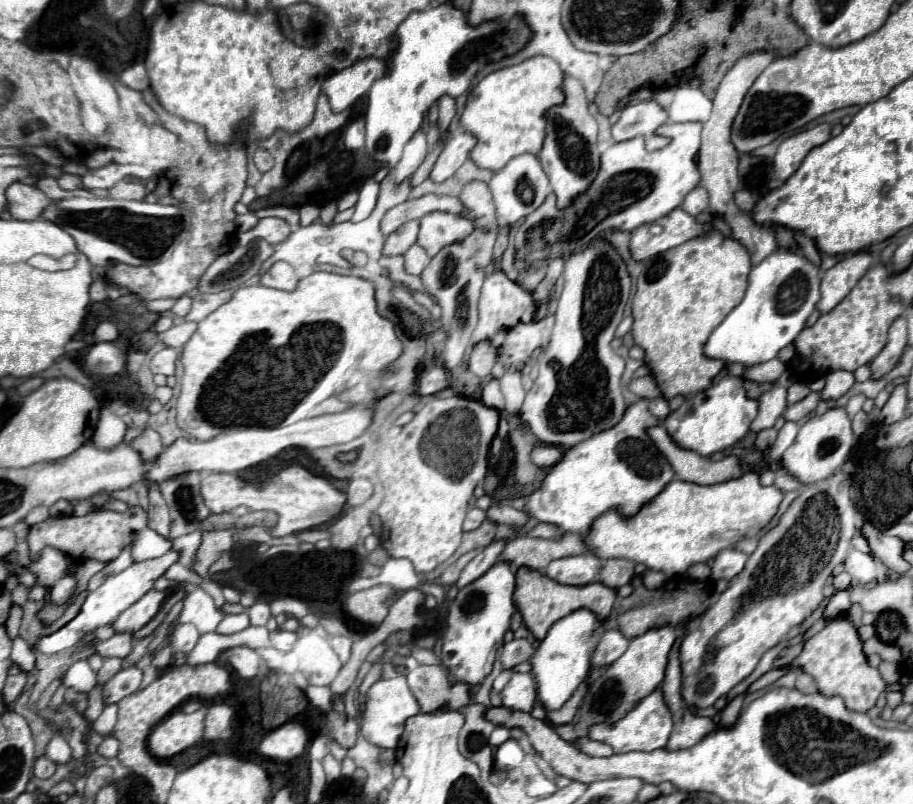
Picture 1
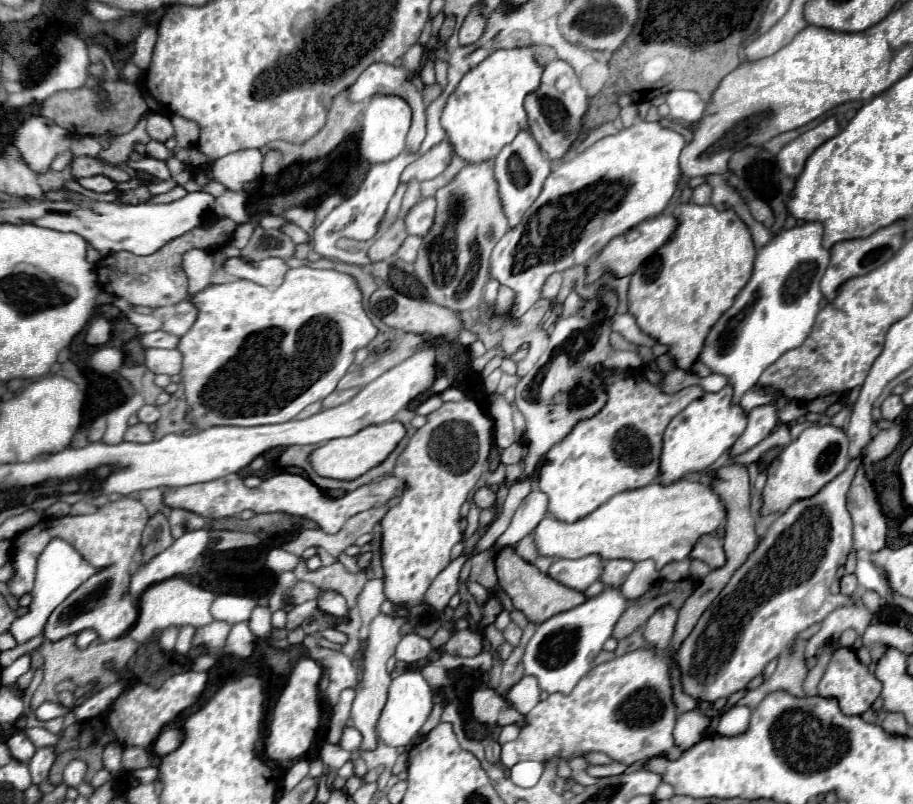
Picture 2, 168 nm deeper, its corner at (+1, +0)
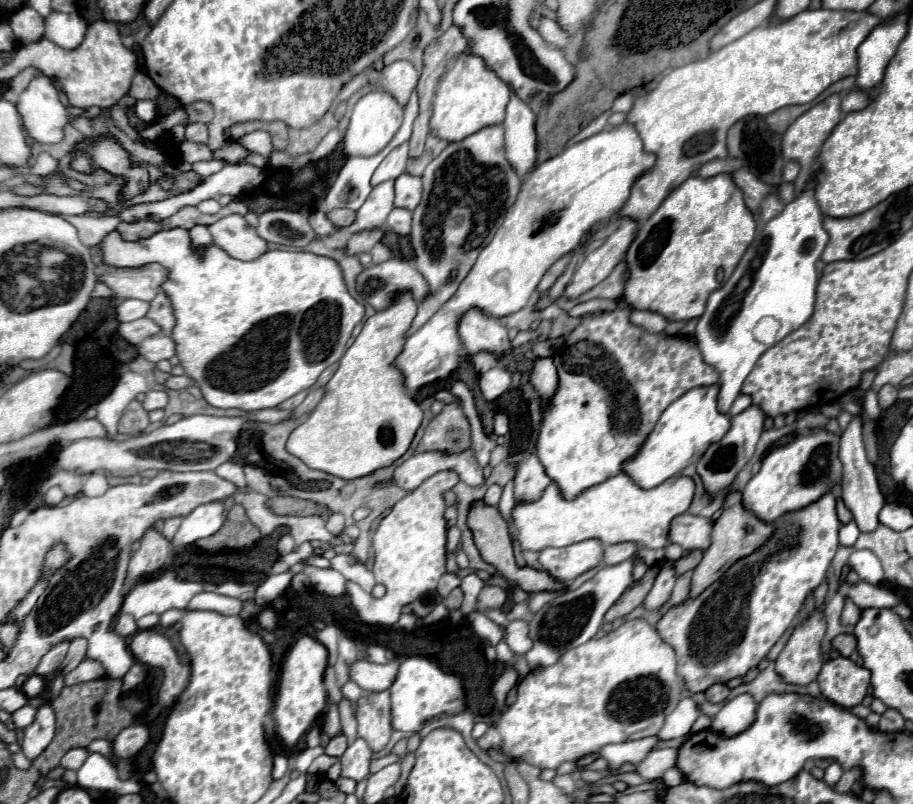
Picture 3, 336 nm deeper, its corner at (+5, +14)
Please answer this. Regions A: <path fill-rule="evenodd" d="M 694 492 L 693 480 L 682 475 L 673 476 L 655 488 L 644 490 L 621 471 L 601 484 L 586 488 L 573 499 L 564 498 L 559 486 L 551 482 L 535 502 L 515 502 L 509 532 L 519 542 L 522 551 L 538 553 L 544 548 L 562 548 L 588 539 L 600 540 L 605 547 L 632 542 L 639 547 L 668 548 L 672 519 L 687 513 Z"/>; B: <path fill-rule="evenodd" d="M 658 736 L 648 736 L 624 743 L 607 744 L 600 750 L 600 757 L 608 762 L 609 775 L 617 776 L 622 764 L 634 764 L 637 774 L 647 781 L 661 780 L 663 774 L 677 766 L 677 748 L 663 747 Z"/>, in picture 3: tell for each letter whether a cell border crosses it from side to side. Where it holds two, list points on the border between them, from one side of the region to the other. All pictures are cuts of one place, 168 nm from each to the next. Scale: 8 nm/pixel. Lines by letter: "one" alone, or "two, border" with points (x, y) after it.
A: one
B: two, border (660, 745), (652, 749), (635, 766)

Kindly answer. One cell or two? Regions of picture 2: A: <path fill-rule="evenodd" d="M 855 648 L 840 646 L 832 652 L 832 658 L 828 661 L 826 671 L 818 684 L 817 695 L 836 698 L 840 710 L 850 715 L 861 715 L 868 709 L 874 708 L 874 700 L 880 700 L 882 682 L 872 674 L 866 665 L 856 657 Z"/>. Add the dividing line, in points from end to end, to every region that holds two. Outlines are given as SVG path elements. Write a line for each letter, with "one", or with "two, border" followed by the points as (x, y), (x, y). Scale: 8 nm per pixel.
A: one

